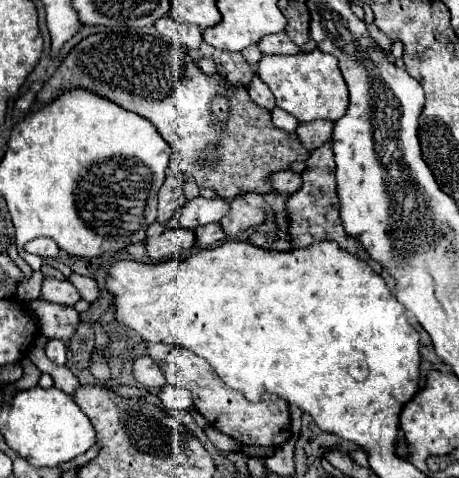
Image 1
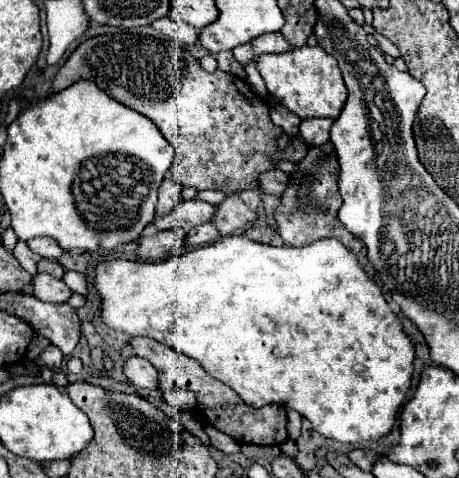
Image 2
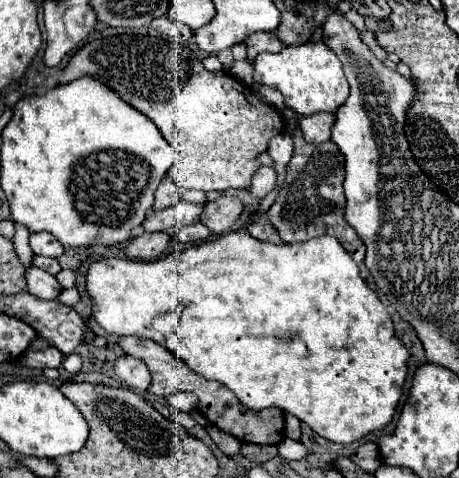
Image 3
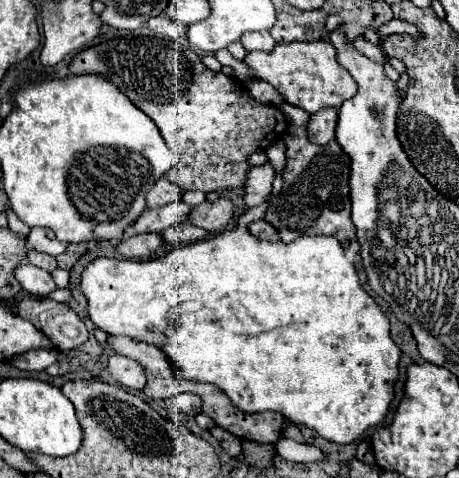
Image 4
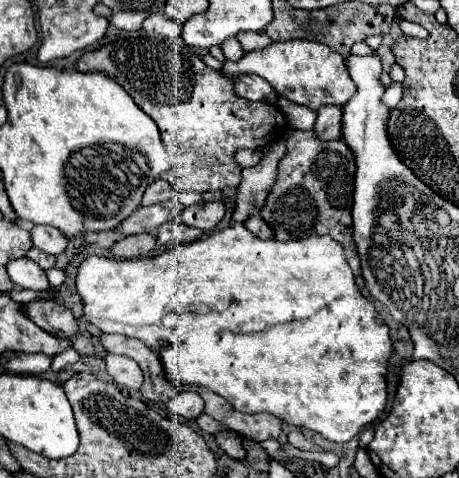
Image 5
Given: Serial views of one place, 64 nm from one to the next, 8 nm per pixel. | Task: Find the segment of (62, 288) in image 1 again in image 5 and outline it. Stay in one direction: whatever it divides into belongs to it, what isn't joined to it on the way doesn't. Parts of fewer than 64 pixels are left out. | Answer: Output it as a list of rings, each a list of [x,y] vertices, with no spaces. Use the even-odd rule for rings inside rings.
[[[28,258],[10,260],[8,262],[8,276],[20,288],[28,288],[28,290],[36,290],[36,292],[42,292],[48,288],[48,280],[46,280],[44,270]]]

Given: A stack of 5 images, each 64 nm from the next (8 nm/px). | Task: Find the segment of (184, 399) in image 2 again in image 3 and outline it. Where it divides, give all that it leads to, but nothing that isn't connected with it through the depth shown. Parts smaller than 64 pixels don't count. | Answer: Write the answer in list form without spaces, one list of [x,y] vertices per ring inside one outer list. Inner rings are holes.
[[[176,392],[172,396],[168,396],[168,402],[172,408],[180,410],[180,412],[194,412],[198,410],[198,398],[192,392]]]

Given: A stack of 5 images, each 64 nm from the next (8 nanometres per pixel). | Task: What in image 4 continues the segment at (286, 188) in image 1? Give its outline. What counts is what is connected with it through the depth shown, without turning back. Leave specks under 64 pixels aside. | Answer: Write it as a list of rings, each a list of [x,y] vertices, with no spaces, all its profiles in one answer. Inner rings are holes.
[[[270,160],[262,166],[252,166],[248,170],[248,178],[246,178],[246,186],[244,186],[246,210],[256,208],[258,204],[262,204],[272,194],[274,178],[276,178],[276,170],[270,164]]]

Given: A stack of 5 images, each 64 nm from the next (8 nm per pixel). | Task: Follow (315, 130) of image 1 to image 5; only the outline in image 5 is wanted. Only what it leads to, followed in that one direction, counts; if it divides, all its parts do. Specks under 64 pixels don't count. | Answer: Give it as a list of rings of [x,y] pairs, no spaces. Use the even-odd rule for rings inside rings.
[[[320,106],[316,120],[316,136],[320,140],[340,140],[342,138],[342,106]]]

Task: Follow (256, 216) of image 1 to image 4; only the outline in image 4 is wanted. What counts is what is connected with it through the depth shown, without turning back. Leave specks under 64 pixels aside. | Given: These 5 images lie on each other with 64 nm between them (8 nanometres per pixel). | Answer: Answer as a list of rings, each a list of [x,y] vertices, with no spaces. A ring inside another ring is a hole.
[[[218,198],[216,202],[206,200],[200,206],[192,208],[192,212],[188,214],[188,222],[196,224],[208,232],[218,232],[232,218],[232,210],[234,210],[234,206],[230,200],[224,200],[224,198]]]

